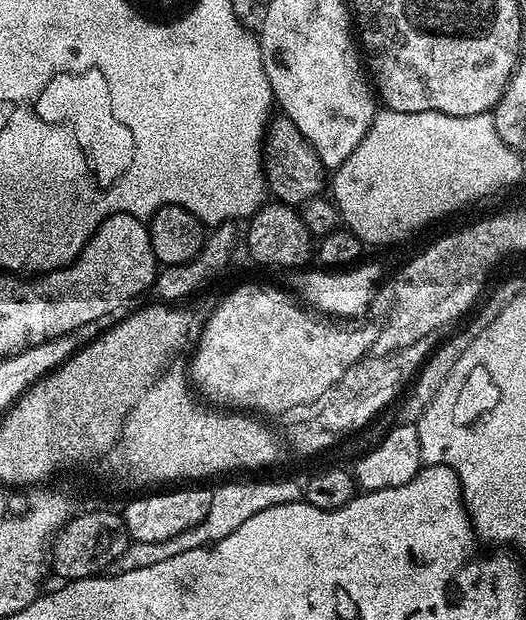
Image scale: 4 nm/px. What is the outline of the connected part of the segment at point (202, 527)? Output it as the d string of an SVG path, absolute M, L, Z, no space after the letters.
M265 479L262 483L225 483L213 491L211 509L207 509L207 517L203 517L199 525L191 525L191 529L183 529L183 533L167 537L167 541L130 541L127 549L117 555L111 565L112 570L117 573L131 573L135 569L151 569L151 565L171 561L171 557L179 557L179 553L208 547L231 537L231 533L235 533L235 529L239 529L243 521L255 517L255 513L263 513L263 509L271 509L275 505L298 502L302 495L302 484L293 479Z

